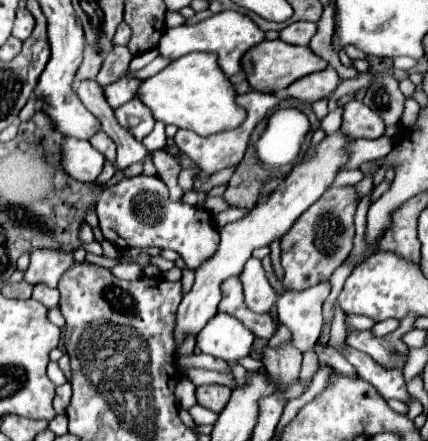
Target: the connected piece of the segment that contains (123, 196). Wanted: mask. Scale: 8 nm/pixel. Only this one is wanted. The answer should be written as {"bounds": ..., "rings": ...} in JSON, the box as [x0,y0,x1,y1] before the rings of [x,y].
{"bounds":[96,175,220,269],"rings":[[[138,175],[124,179],[114,187],[106,187],[96,203],[96,213],[100,217],[100,227],[104,237],[118,247],[160,247],[176,251],[188,265],[196,269],[212,257],[220,243],[220,233],[214,217],[204,207],[192,207],[182,199],[172,201],[166,183],[156,175]]]}

